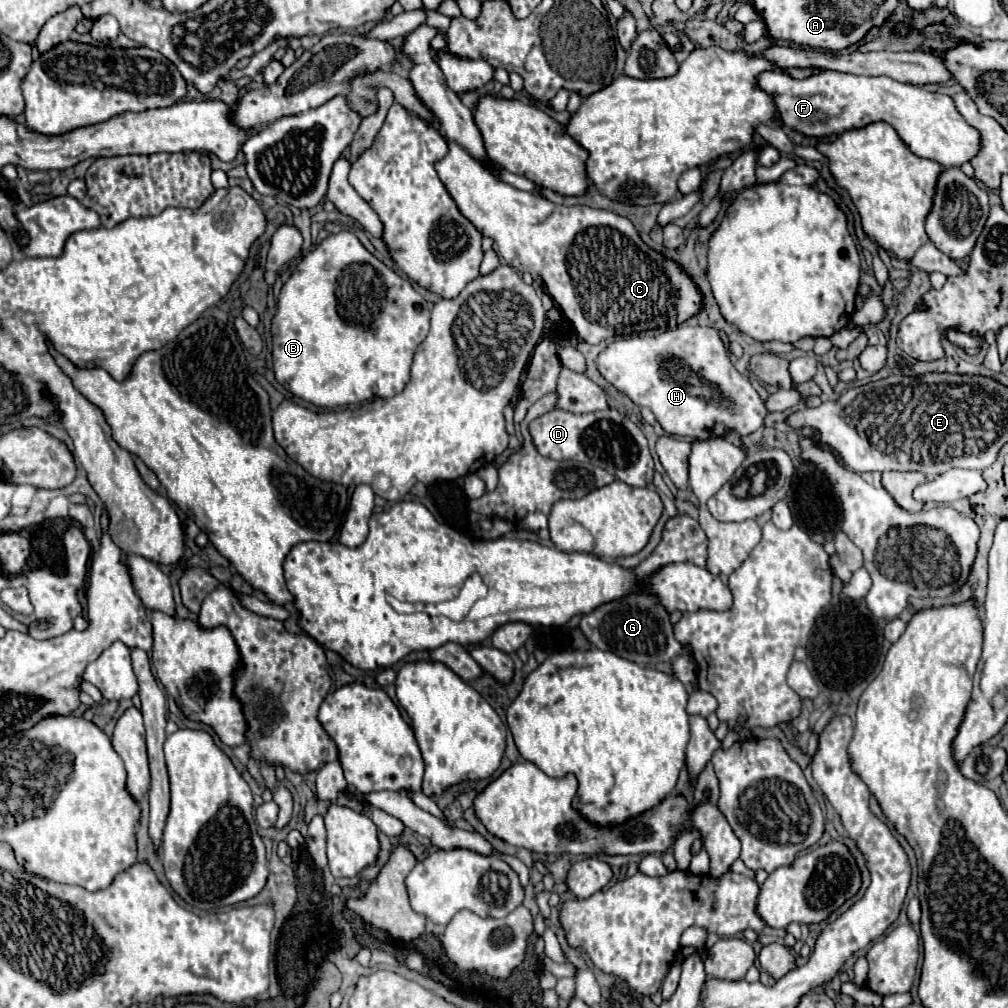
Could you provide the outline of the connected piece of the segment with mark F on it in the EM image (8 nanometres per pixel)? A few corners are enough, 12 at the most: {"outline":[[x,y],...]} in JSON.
{"outline":[[761,72],[779,126],[835,138],[887,122],[947,168],[979,152],[949,96],[887,76]]}

